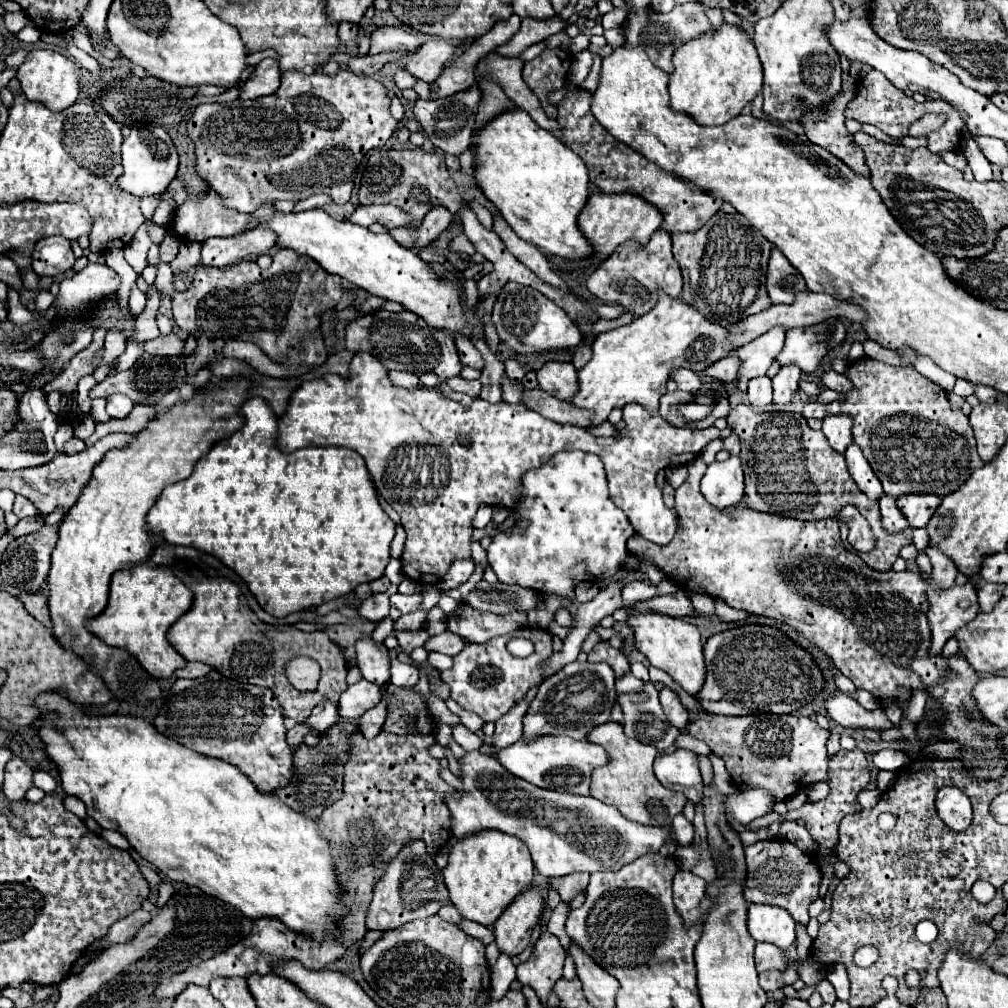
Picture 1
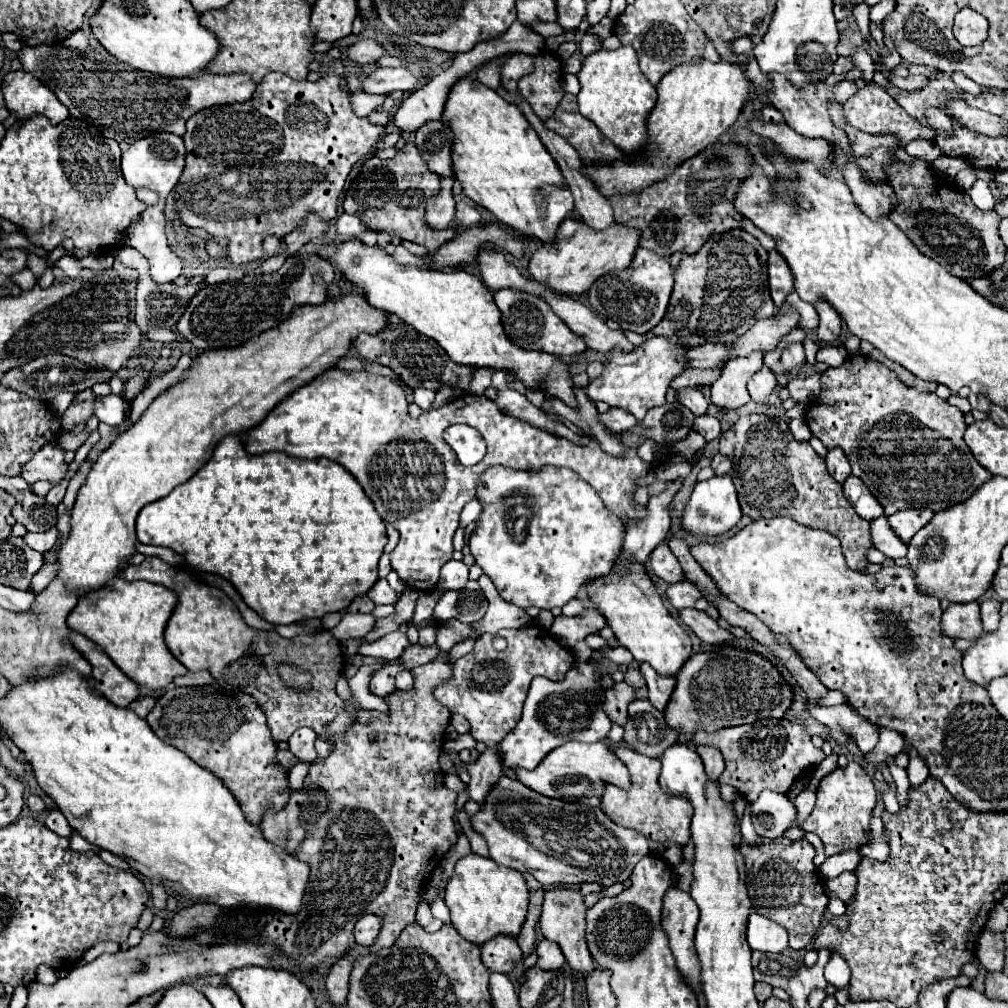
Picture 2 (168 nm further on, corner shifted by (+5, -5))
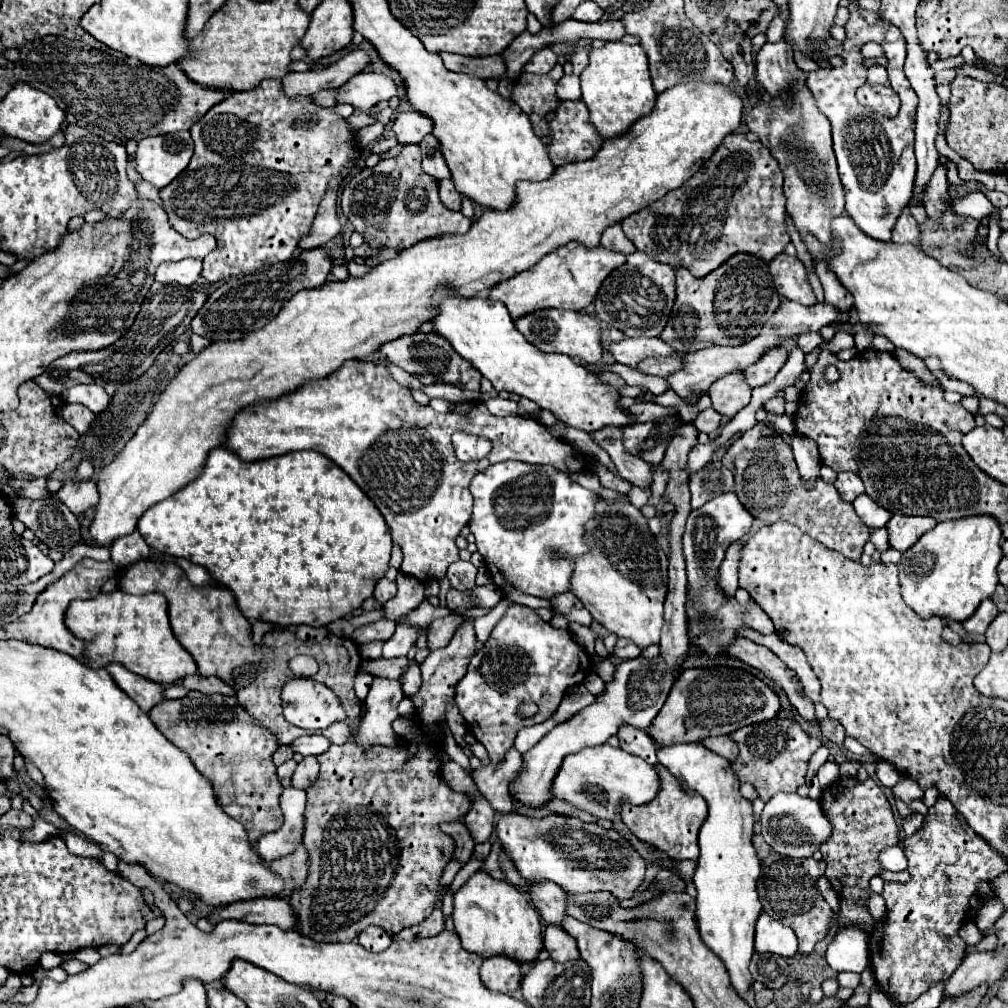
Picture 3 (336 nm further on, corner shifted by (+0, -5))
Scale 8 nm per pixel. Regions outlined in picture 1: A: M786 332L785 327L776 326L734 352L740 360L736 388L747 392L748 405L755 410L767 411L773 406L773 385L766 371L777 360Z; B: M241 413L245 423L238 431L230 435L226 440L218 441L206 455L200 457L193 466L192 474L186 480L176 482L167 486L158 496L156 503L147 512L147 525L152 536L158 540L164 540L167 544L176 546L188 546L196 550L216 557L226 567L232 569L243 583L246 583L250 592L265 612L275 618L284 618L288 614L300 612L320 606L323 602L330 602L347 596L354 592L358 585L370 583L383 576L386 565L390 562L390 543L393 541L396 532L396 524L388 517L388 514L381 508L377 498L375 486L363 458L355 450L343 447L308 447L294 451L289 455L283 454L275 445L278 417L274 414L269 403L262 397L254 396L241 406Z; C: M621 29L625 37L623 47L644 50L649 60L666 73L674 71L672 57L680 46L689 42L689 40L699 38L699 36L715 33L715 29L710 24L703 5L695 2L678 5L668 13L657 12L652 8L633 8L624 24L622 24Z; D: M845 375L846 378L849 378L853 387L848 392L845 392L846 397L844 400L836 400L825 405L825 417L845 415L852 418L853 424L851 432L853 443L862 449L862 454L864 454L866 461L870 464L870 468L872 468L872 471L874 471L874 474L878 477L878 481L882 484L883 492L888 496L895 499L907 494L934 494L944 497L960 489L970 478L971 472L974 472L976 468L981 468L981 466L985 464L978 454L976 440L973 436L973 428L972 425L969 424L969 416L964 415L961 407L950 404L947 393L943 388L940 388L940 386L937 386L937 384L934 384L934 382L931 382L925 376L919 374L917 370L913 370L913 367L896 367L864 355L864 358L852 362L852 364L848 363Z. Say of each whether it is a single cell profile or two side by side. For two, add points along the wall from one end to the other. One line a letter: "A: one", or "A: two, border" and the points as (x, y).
A: two, border (765, 375), (753, 377), (746, 384), (747, 391)
B: one
C: one
D: one

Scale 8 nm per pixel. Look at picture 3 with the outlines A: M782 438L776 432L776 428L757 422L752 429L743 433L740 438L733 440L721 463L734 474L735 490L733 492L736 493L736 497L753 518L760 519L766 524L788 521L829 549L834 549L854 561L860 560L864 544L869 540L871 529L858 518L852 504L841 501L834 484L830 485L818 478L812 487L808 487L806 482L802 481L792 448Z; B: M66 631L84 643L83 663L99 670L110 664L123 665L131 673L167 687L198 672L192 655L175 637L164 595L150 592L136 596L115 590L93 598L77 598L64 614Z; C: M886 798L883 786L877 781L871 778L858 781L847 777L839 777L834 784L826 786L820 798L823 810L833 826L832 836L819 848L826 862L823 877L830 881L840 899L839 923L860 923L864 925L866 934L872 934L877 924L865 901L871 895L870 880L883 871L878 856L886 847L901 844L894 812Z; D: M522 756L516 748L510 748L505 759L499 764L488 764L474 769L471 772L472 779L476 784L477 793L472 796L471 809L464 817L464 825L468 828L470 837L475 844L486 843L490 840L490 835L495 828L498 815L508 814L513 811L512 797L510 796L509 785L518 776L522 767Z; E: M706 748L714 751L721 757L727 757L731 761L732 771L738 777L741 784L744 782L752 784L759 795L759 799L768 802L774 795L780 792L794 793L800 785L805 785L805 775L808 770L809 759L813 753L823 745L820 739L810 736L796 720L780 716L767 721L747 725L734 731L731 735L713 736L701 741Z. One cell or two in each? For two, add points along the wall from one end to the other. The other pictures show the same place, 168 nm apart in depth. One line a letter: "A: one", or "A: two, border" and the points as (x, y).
A: one
B: one
C: one
D: two, border (477, 793), (487, 801), (496, 816)
E: two, border (728, 736), (738, 745), (738, 753), (733, 762)

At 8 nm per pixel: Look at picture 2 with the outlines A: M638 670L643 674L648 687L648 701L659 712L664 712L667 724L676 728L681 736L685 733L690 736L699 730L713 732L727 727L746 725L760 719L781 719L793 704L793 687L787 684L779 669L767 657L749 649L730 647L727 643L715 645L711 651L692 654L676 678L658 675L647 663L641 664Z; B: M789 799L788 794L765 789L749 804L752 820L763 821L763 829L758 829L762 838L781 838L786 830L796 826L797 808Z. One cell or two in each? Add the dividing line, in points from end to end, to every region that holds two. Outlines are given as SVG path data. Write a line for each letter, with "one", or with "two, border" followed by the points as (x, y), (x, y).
A: two, border (676, 678), (670, 698), (664, 707), (664, 712)
B: one

